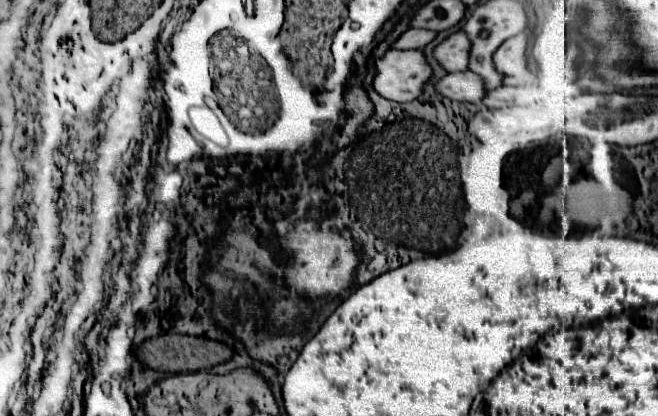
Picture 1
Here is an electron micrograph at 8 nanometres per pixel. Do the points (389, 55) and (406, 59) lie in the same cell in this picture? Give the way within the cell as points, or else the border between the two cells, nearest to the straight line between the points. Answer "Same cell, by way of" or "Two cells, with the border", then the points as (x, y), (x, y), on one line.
Same cell, by way of (397, 64)

